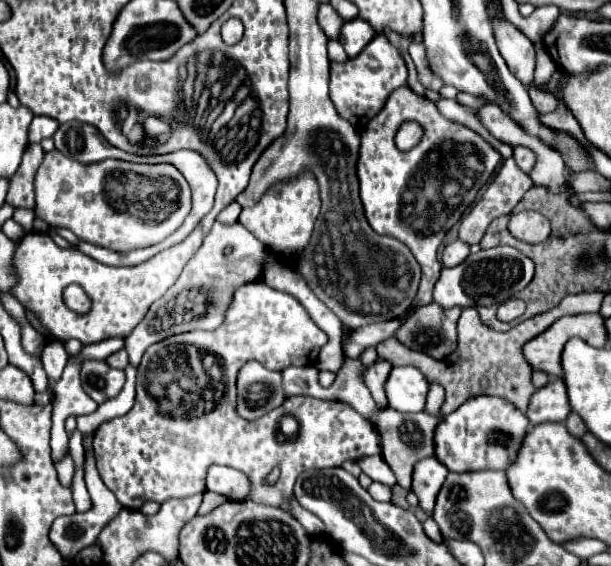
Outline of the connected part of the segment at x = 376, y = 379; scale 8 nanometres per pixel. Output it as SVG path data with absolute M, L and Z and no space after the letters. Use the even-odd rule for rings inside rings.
M378 358L374 364L366 366L362 370L362 380L368 386L372 398L378 402L378 406L386 406L386 398L384 398L384 378L388 378L388 370L392 368L392 364L384 358Z

